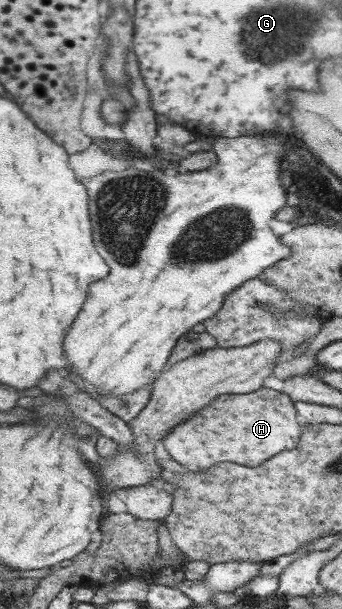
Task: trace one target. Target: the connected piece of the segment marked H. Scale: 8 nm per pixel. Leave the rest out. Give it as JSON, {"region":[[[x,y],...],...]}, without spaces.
{"region":[[[262,386],[248,394],[221,394],[209,406],[188,420],[177,424],[176,428],[165,434],[161,450],[188,471],[206,470],[218,462],[236,462],[254,468],[282,450],[292,450],[301,438],[302,426],[297,421],[293,400],[289,395]]]}

